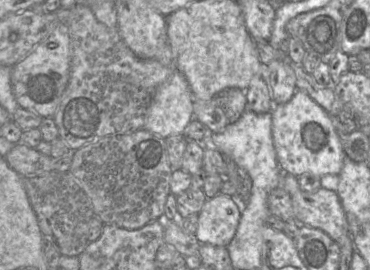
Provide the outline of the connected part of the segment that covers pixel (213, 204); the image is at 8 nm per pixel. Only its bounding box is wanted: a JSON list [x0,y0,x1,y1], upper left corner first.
[194,193,244,247]

